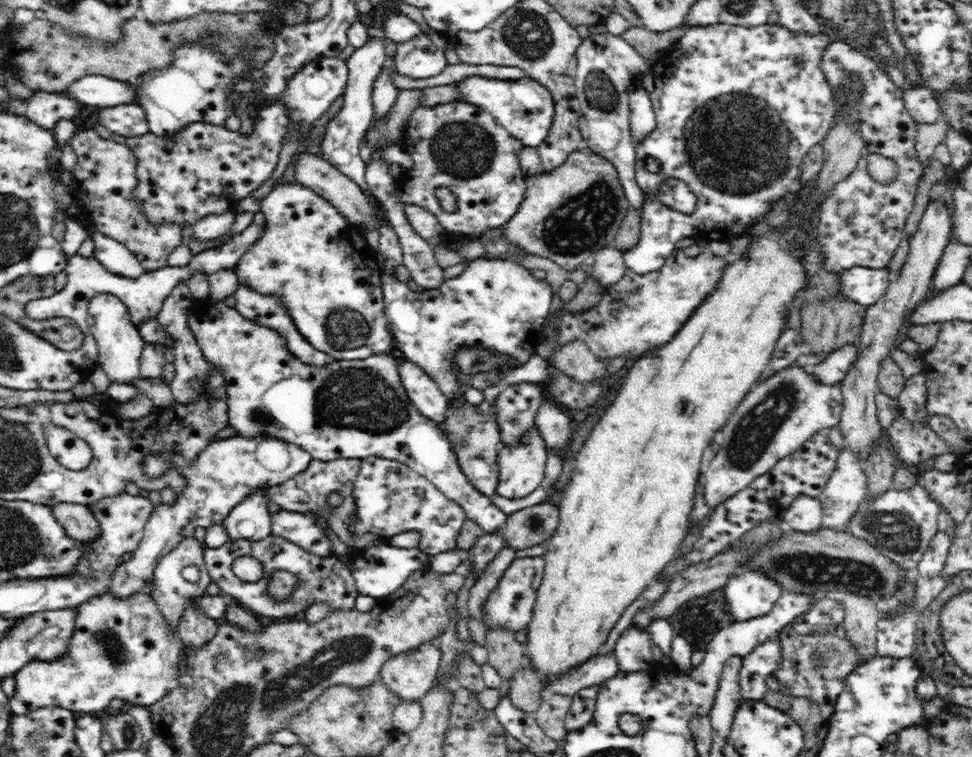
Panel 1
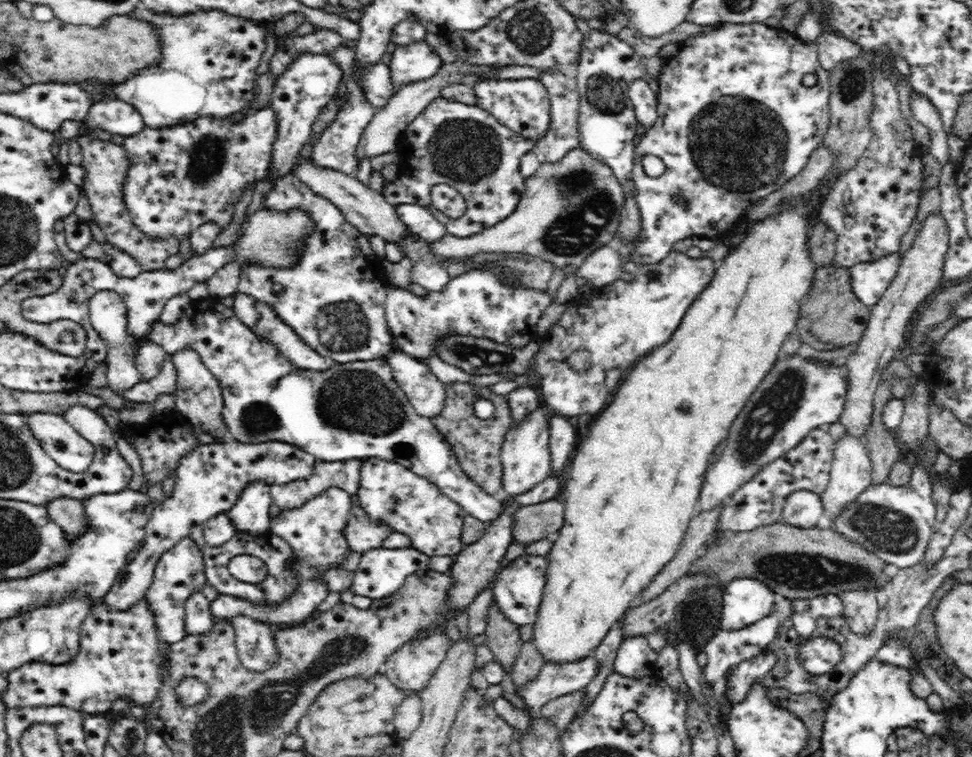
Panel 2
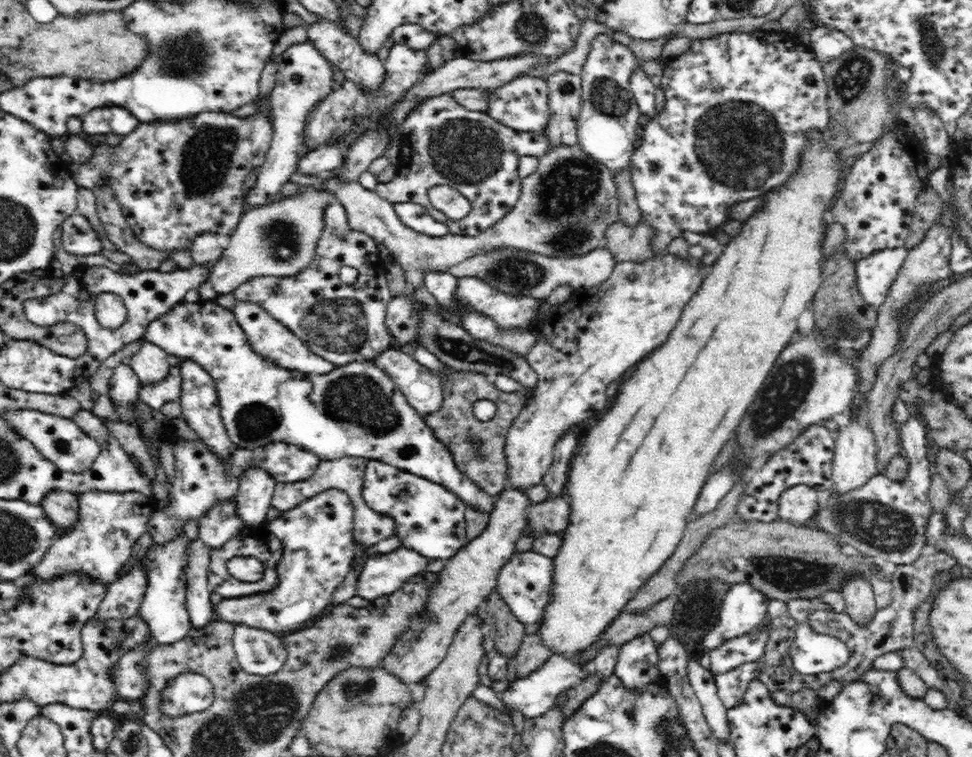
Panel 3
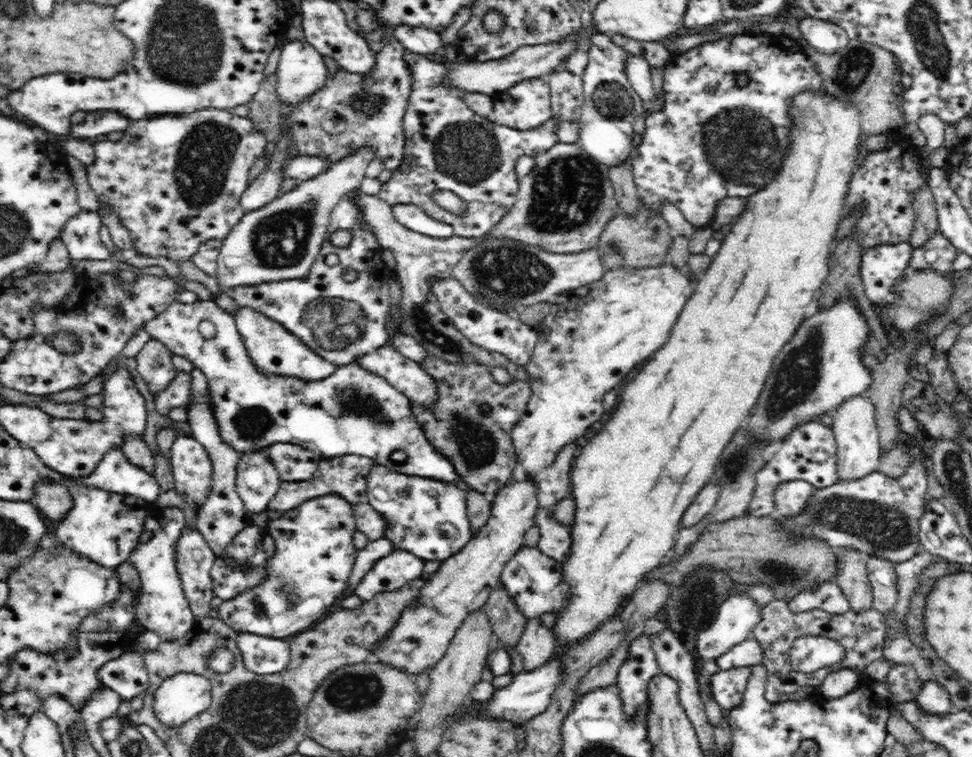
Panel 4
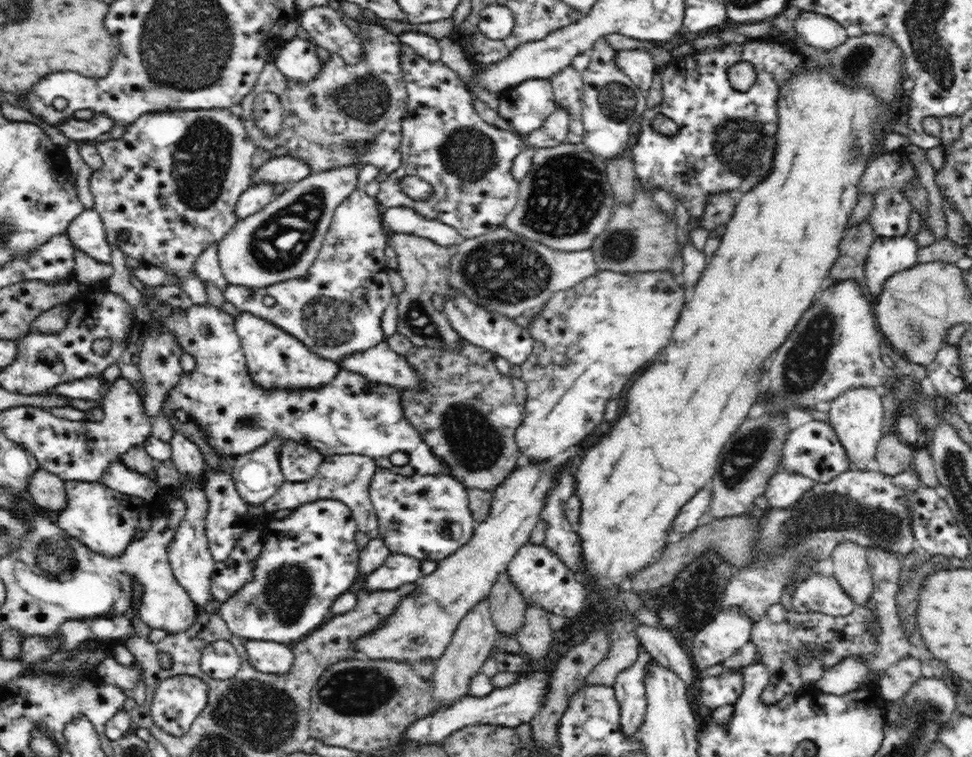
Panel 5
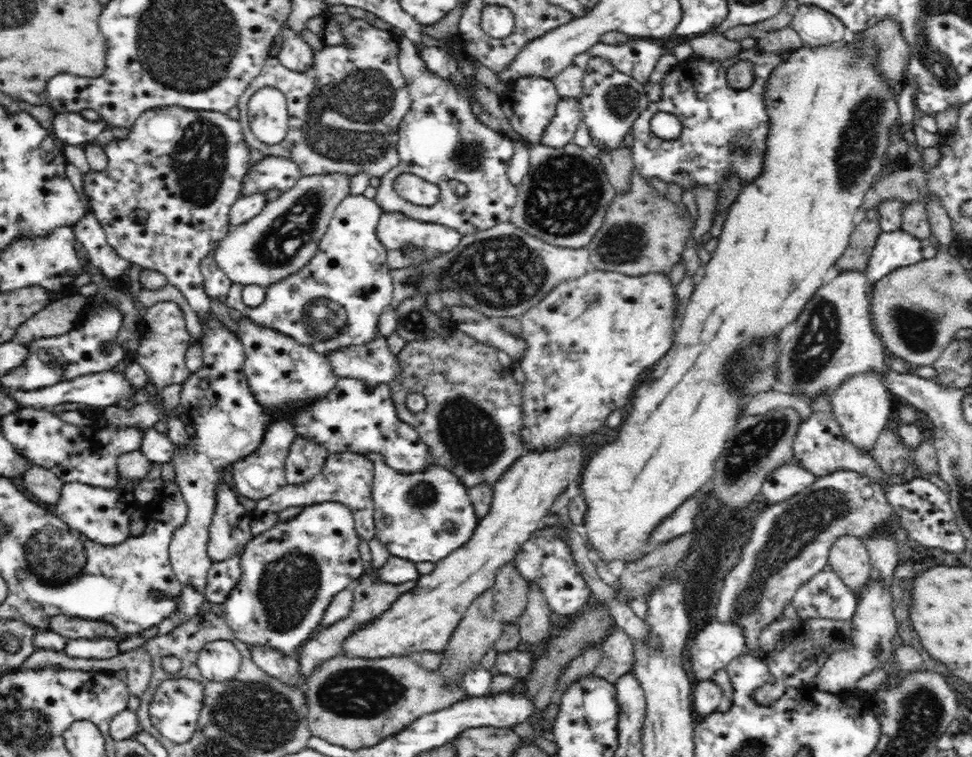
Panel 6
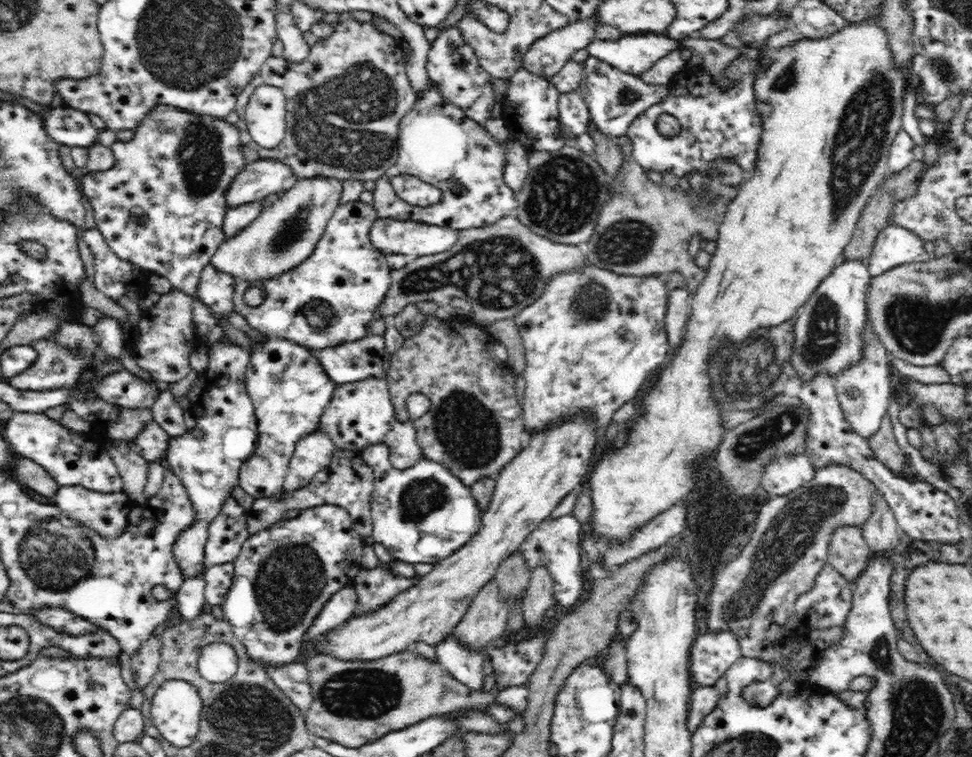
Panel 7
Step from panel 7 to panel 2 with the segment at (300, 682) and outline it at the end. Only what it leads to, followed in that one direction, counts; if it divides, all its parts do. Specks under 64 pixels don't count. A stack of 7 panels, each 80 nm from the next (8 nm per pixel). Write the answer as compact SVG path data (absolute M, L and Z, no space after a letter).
M243 614L230 618L229 622L235 630L237 653L244 668L262 672L278 660L280 651L272 626Z

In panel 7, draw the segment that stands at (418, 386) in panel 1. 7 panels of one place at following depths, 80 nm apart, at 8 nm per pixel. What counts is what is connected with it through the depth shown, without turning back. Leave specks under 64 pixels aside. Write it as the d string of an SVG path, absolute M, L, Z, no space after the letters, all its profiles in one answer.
M374 335L313 352L325 373L336 385L372 377L386 380L389 361L392 358L386 351L383 336Z

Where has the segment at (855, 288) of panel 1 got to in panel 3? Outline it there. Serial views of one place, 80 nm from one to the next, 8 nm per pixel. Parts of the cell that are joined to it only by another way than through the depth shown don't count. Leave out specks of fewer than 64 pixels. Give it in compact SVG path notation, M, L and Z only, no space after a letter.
M907 247L884 249L855 261L857 288L868 307L878 308L903 269L908 256Z

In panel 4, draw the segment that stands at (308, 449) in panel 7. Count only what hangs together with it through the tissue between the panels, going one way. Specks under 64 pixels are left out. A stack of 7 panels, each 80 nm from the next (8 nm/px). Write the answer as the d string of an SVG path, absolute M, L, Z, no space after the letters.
M290 443L271 444L266 448L266 457L286 482L310 480L322 460L316 453Z

